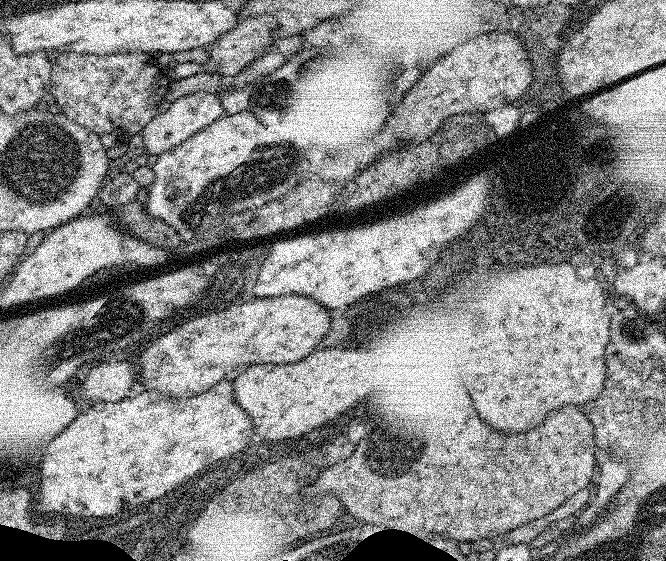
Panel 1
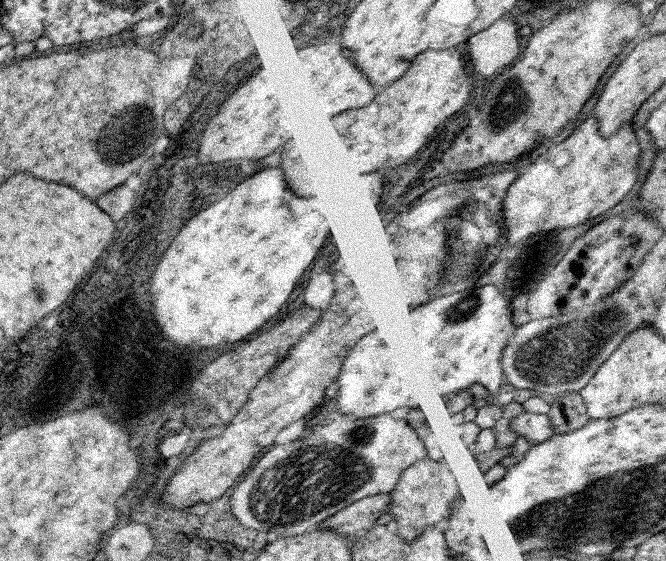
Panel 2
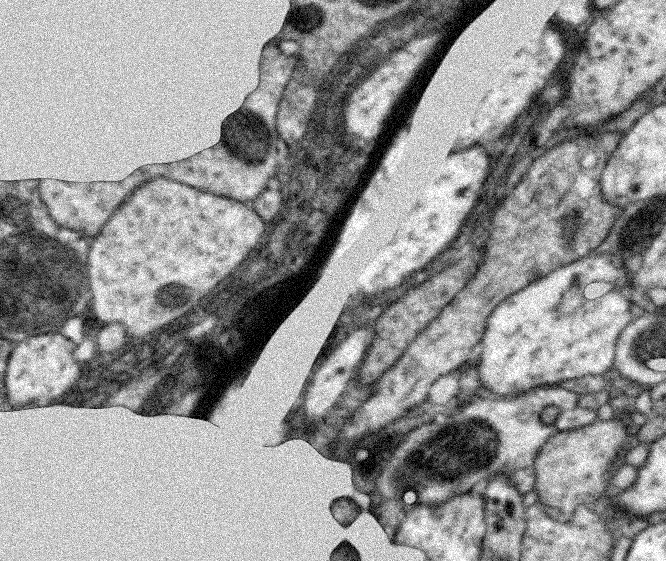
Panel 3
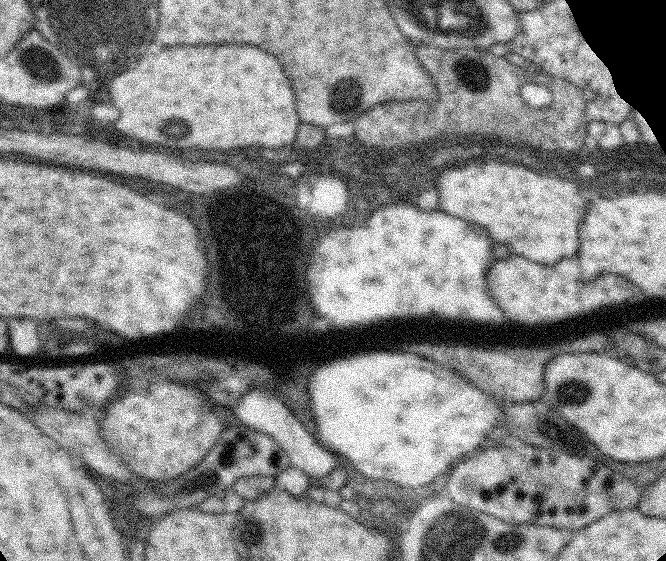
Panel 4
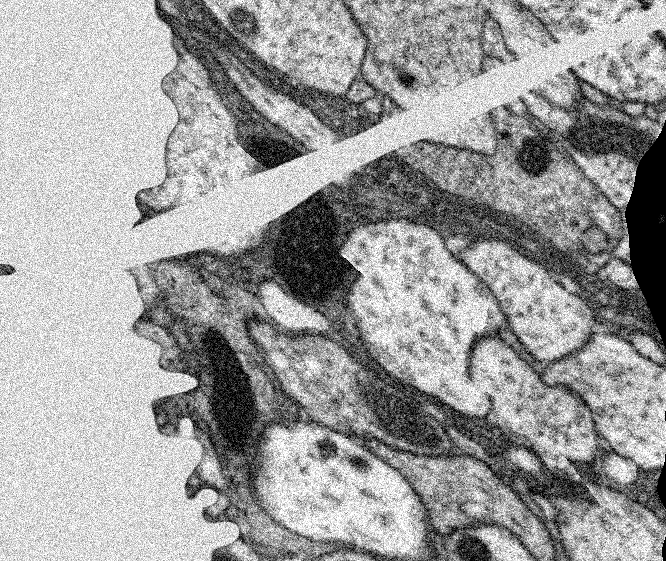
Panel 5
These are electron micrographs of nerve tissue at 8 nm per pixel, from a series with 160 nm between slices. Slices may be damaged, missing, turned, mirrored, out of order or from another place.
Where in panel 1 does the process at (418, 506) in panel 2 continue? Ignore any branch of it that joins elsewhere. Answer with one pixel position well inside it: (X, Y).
(254, 35)

